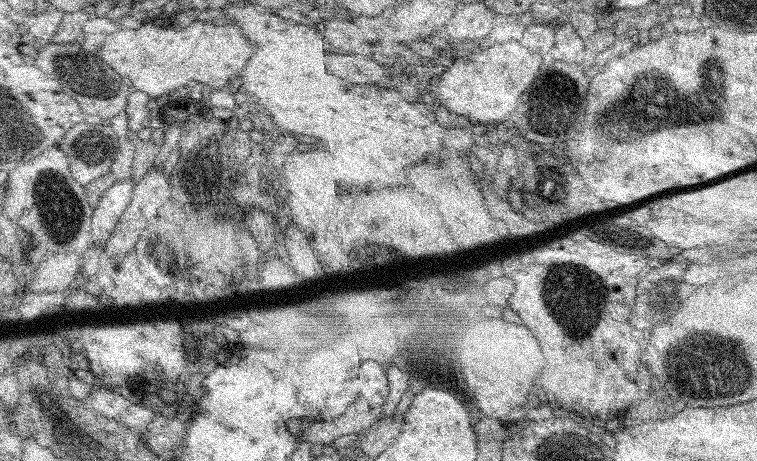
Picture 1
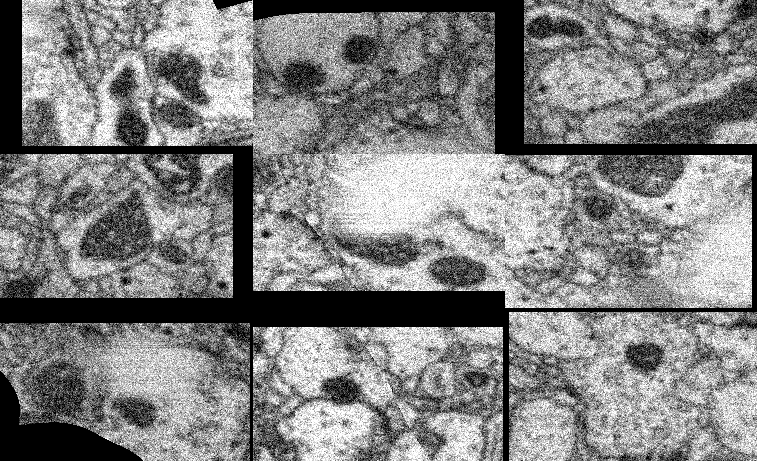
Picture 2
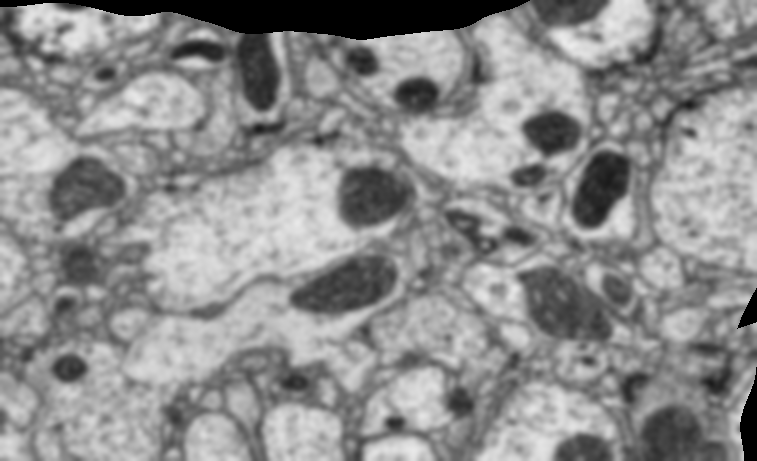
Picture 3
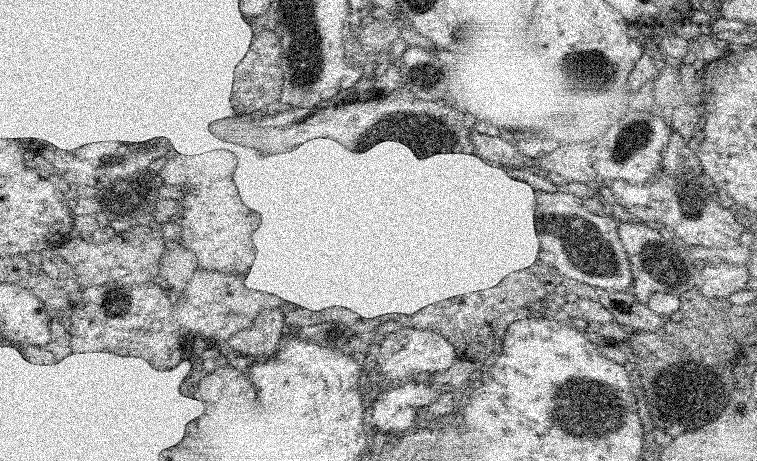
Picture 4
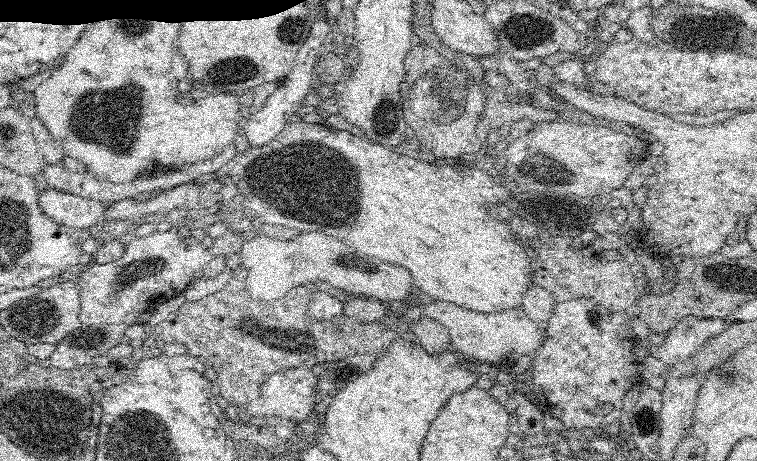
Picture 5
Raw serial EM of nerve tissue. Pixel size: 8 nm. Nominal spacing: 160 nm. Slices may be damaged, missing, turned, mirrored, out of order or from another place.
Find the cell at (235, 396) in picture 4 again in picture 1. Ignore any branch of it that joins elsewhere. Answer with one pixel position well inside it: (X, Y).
(497, 363)

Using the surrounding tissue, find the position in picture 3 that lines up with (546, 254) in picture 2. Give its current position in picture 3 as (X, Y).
(163, 268)

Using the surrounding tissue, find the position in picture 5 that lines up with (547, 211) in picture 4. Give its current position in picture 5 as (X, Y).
(152, 247)

